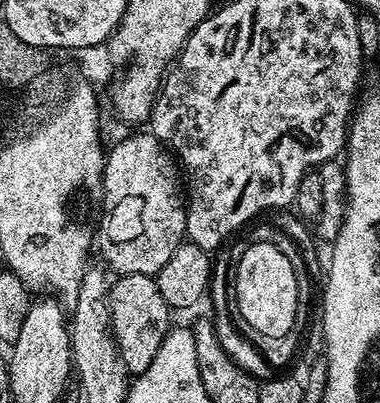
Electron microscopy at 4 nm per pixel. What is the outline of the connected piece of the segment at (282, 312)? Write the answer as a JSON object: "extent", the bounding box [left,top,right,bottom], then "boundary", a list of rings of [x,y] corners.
{"extent":[233,242,299,337],"boundary":[[[262,242],[249,243],[246,252],[235,263],[237,276],[233,279],[233,291],[237,294],[236,314],[241,315],[251,325],[251,329],[259,329],[259,333],[267,333],[267,337],[283,337],[283,333],[294,330],[298,325],[297,312],[299,303],[299,286],[296,285],[295,269],[291,261],[287,261],[283,253],[273,244]]]}

